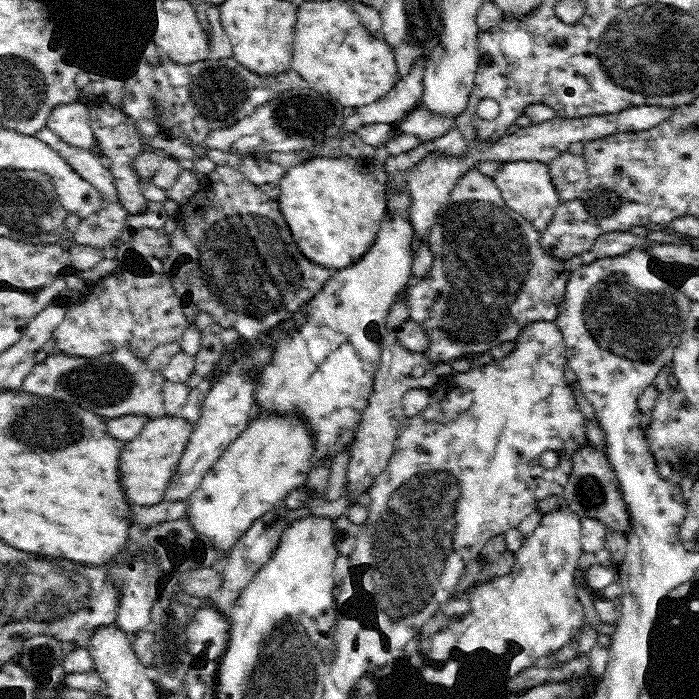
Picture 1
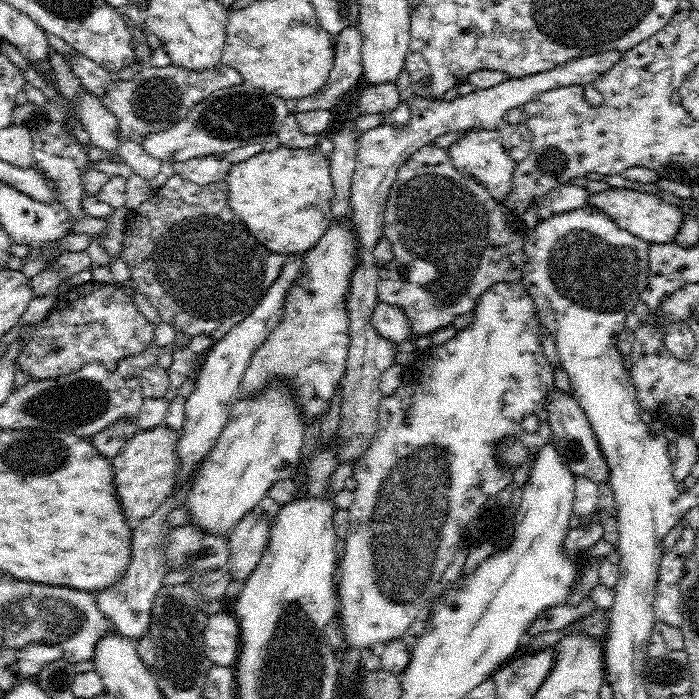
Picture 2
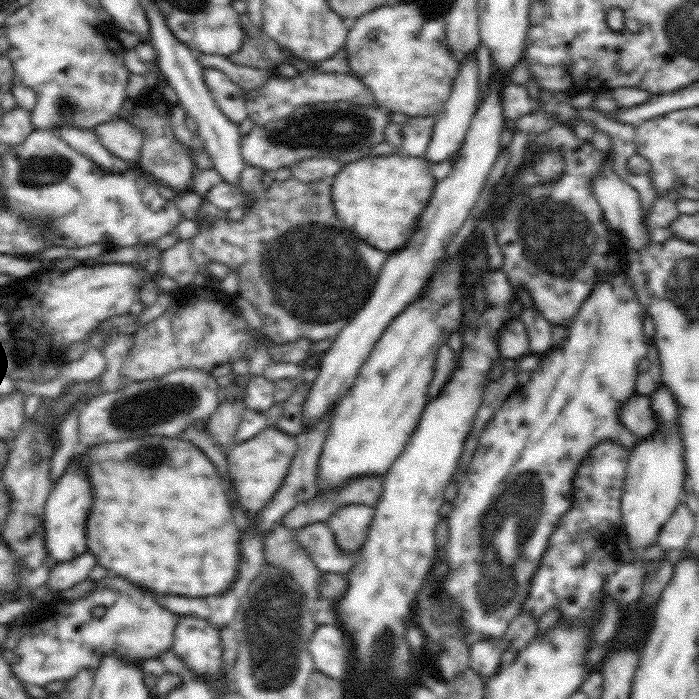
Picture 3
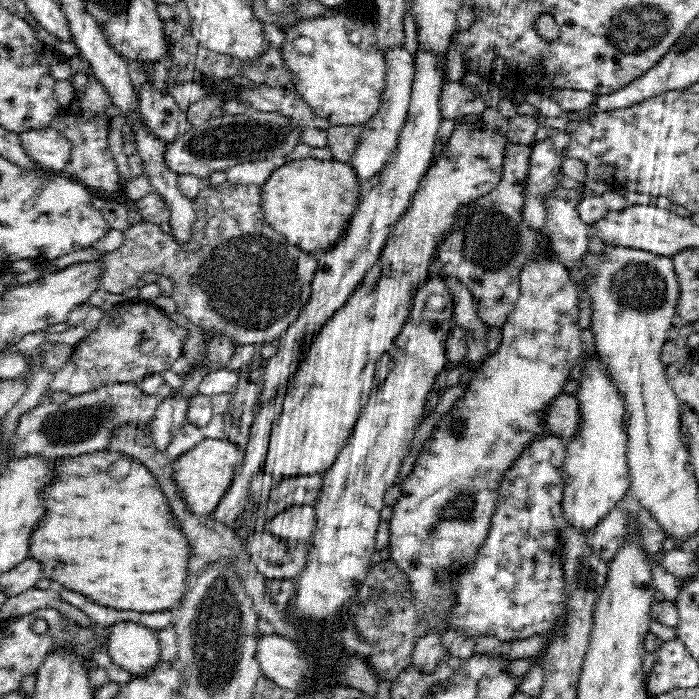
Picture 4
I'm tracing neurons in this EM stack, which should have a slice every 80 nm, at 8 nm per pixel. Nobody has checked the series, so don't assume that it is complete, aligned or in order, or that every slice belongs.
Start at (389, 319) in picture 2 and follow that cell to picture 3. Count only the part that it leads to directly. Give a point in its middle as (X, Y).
(513, 341)

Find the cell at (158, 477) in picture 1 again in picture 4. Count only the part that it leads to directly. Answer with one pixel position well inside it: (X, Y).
(204, 475)

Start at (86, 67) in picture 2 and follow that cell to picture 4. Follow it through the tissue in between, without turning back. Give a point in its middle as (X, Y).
(159, 112)

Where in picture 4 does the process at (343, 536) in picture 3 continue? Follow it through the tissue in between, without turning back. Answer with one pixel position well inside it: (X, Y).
(298, 522)

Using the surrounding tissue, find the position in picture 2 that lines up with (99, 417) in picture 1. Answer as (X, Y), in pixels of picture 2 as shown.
(80, 440)

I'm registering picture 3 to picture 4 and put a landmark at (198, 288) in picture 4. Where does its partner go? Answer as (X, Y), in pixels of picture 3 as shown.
(263, 276)

